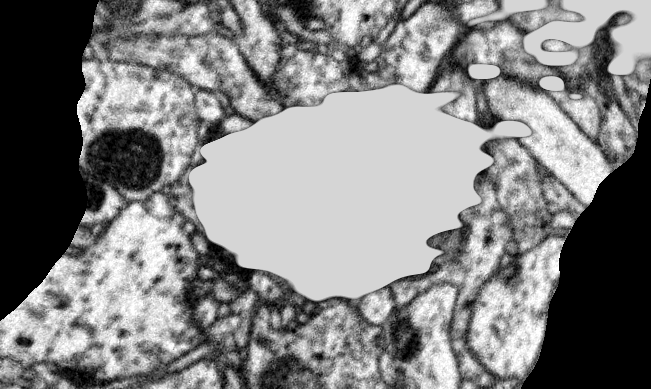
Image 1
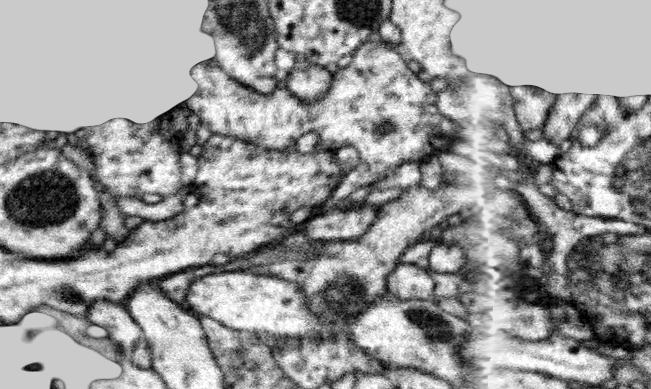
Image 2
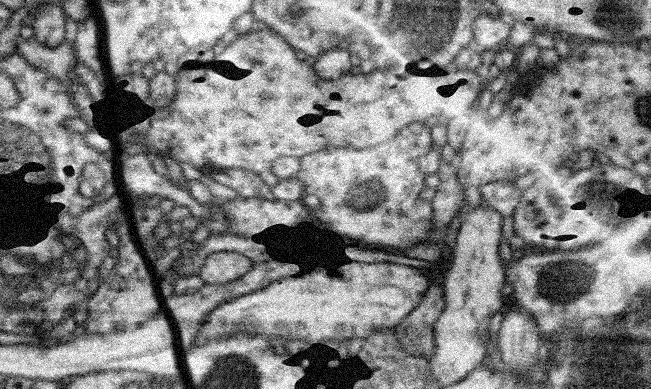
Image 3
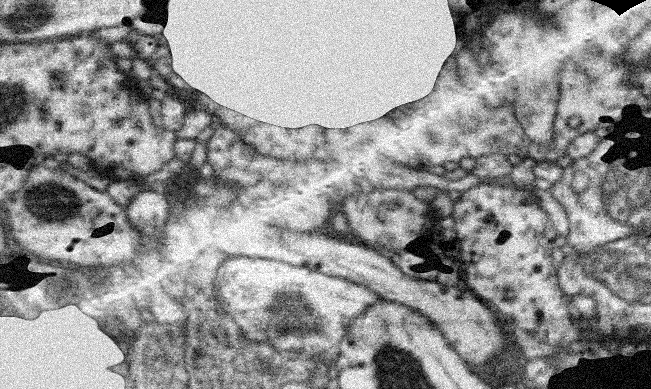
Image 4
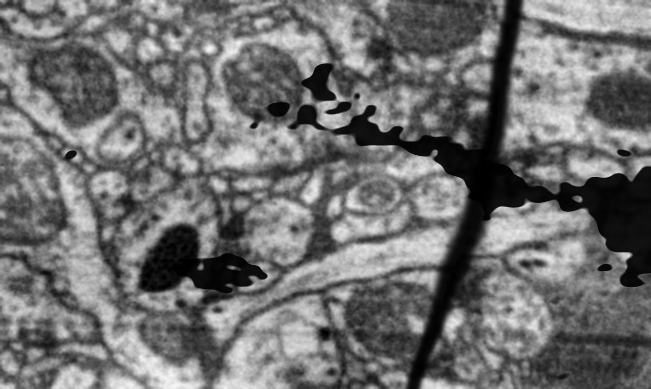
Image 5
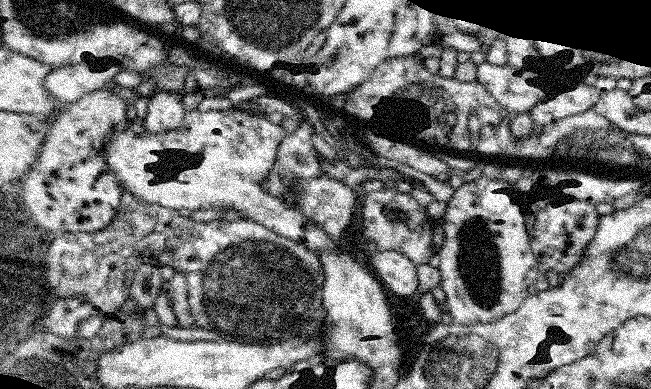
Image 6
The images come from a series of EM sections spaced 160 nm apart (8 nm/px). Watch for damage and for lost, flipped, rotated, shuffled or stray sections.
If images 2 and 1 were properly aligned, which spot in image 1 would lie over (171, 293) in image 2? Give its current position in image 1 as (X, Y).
(456, 77)

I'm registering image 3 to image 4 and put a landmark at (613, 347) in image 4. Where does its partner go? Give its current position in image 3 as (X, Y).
(49, 341)

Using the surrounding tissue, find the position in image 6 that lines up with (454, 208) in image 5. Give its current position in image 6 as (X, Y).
(231, 151)

